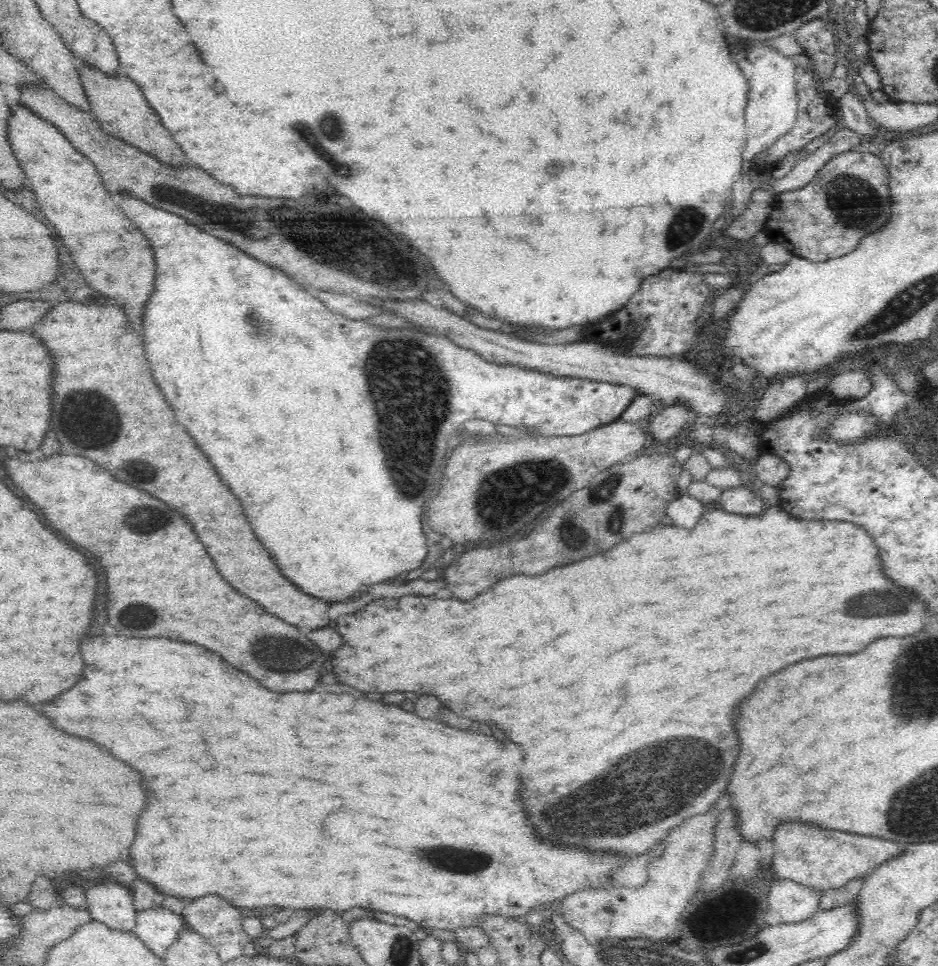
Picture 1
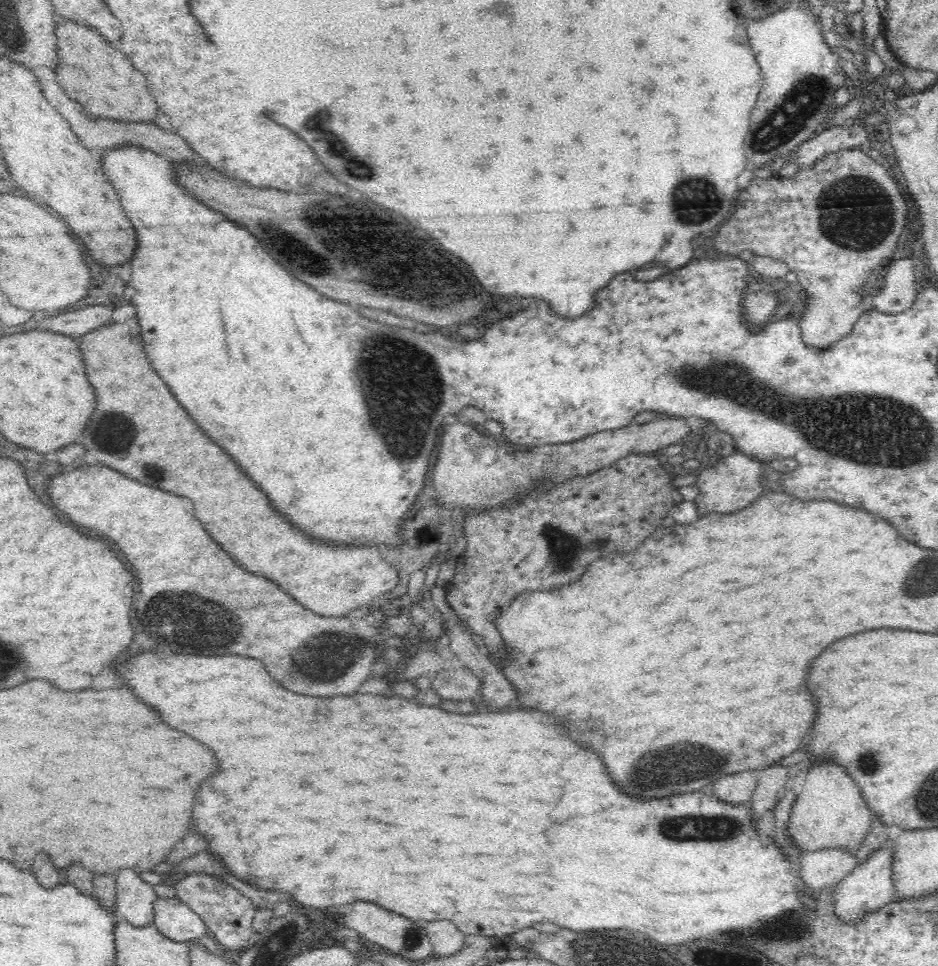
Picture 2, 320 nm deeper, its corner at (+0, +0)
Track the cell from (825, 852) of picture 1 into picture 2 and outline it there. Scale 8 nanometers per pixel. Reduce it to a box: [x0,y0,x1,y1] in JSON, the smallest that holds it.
[787,760,873,852]

